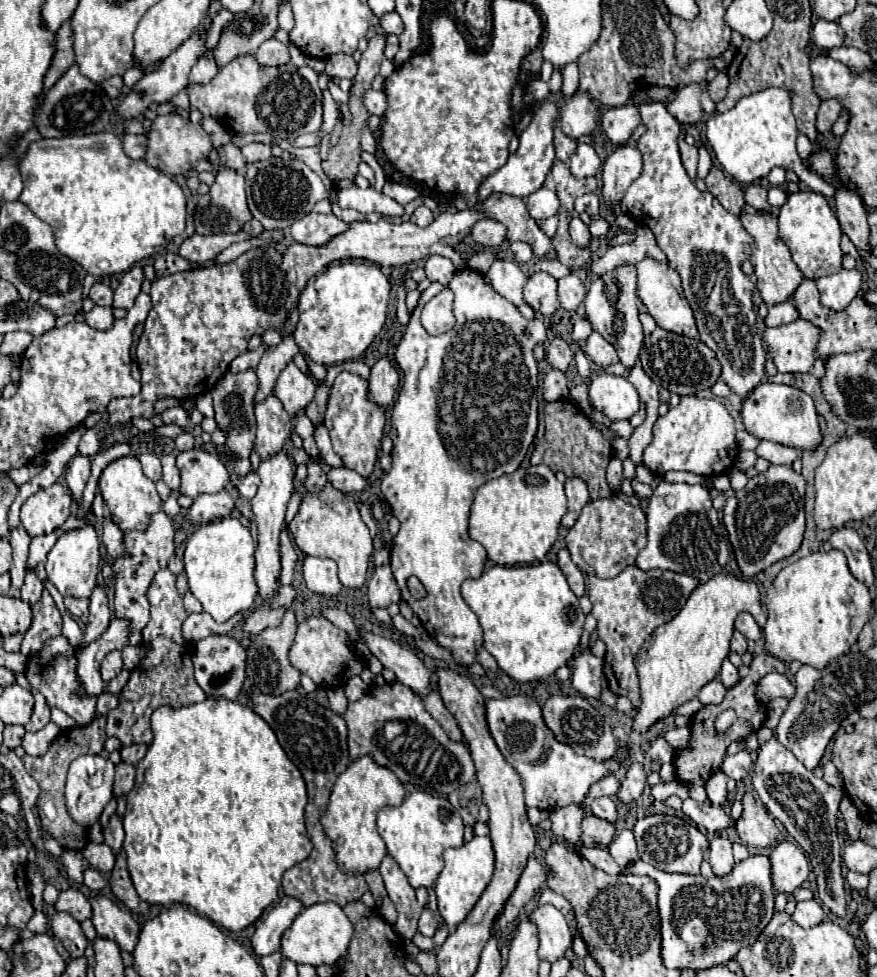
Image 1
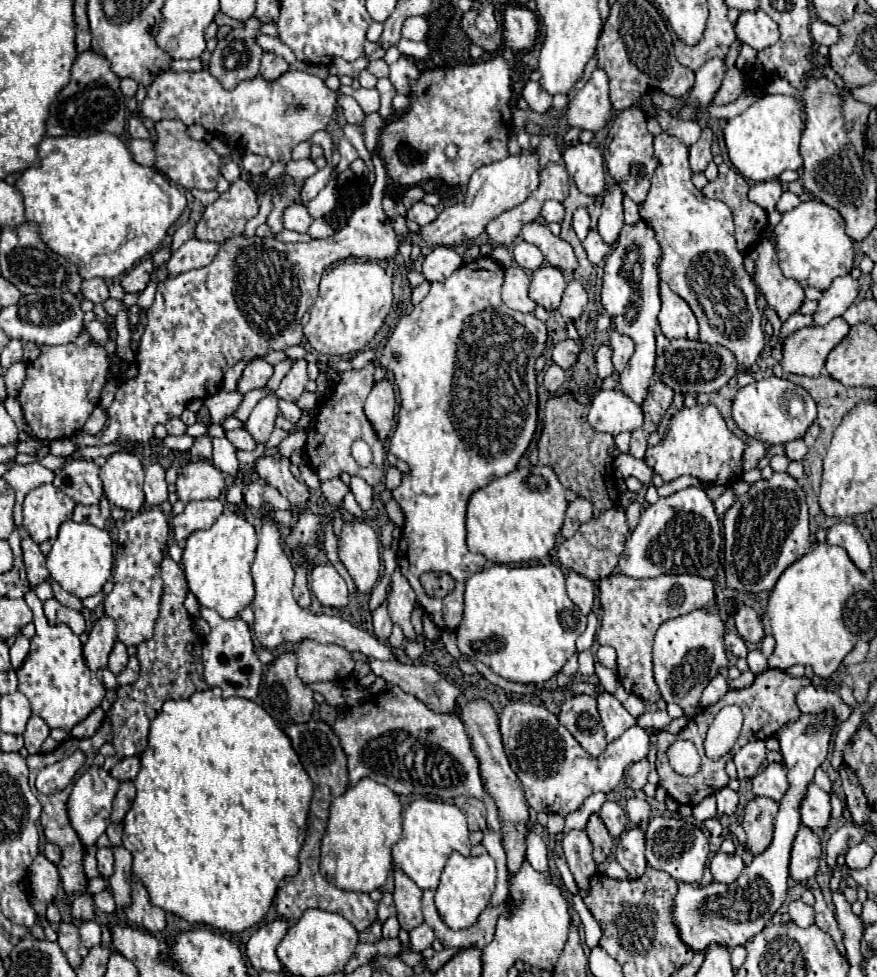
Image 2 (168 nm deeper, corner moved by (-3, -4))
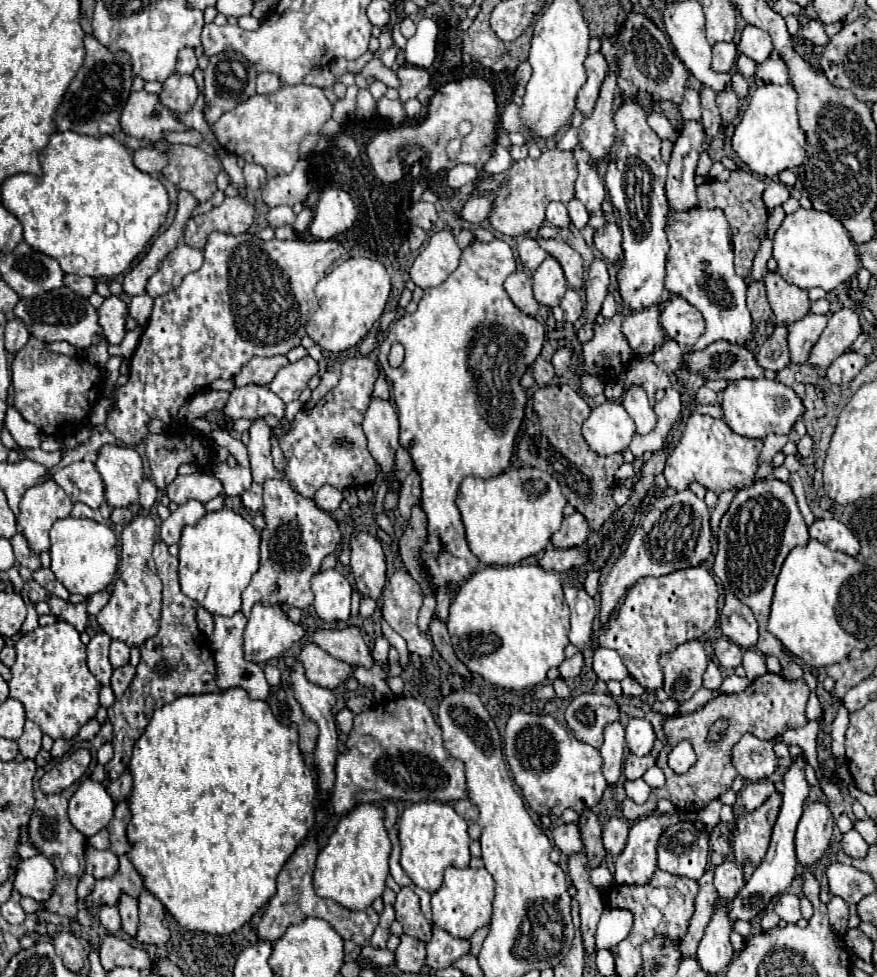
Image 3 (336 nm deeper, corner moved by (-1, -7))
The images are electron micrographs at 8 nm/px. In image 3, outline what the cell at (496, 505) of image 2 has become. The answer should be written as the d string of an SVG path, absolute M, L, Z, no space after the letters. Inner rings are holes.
M516 468L488 480L468 476L460 486L456 504L472 554L488 566L508 566L536 556L546 548L550 536L562 524L566 498L562 496L560 484L548 472Z

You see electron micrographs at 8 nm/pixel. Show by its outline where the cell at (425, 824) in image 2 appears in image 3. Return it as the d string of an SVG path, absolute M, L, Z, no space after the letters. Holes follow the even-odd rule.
M416 802L408 806L398 824L398 838L402 846L400 866L410 876L410 880L434 894L442 884L442 874L448 866L468 868L470 862L470 836L466 832L466 820L454 812L450 804L444 802Z

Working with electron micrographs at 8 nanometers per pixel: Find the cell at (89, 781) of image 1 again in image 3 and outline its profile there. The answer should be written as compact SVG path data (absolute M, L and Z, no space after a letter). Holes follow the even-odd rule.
M88 778L72 794L68 816L76 830L80 830L86 838L92 838L110 824L114 816L114 800L100 782Z

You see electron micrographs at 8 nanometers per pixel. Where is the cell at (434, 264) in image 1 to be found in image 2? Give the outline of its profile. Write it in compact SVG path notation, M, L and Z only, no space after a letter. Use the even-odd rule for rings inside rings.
M438 245L426 255L426 259L422 263L422 275L430 283L432 281L446 281L462 263L464 263L464 259L456 253L454 247Z

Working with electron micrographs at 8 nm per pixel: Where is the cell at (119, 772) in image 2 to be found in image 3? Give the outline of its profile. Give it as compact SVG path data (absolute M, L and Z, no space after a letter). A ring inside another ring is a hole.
M128 770L122 776L118 776L118 780L112 780L108 786L108 794L114 798L114 802L126 800L130 792L132 792L132 776Z

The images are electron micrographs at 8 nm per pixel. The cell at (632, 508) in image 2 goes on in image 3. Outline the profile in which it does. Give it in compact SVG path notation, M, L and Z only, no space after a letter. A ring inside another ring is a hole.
M594 570L594 572L588 572L586 580L584 580L584 590L594 596L596 590L598 590L598 582L600 582L600 576L602 576L602 570Z

